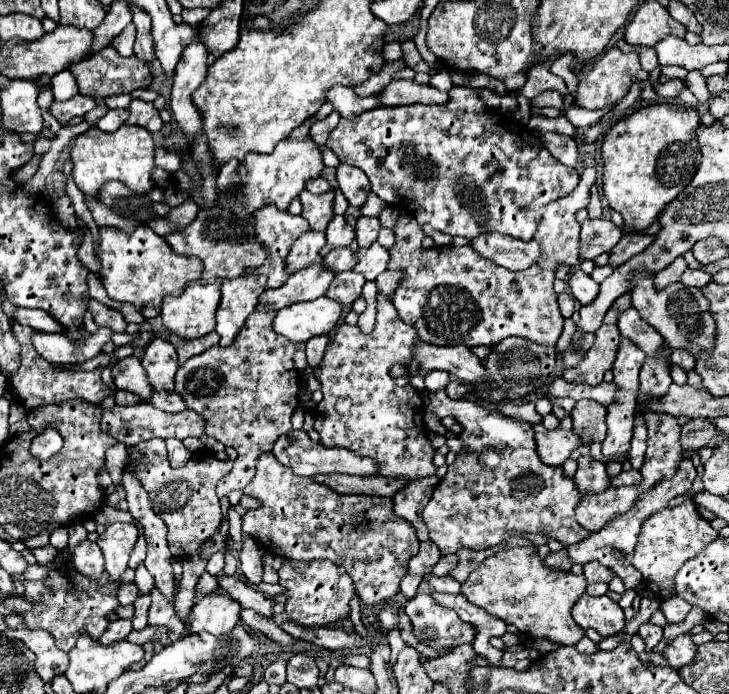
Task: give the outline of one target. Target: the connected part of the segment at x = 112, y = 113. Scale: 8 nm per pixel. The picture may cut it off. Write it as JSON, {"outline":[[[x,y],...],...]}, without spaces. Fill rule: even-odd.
{"outline":[[[107,110],[107,114],[97,122],[97,128],[103,132],[115,132],[127,122],[129,110]]]}

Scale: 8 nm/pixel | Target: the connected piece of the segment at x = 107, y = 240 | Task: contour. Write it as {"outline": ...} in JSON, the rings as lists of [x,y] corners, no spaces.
{"outline":[[[139,226],[129,236],[117,228],[99,228],[99,252],[101,282],[109,298],[117,302],[133,304],[147,320],[159,316],[159,304],[165,296],[177,296],[189,282],[201,278],[203,262],[195,256],[175,254],[165,238],[157,236],[149,226]]]}

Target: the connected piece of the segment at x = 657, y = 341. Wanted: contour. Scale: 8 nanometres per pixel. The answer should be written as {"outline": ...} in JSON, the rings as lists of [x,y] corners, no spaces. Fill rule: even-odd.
{"outline":[[[635,308],[625,310],[617,324],[619,324],[621,336],[629,338],[633,344],[637,344],[649,358],[653,354],[657,354],[657,350],[661,350],[661,346],[665,346],[661,334],[655,332],[651,326],[647,326]]]}

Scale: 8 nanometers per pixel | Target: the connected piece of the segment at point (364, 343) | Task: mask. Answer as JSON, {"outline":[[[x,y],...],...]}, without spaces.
{"outline":[[[377,294],[377,324],[373,334],[365,336],[359,326],[347,326],[343,324],[333,342],[327,346],[327,352],[323,356],[323,362],[313,370],[315,378],[321,382],[323,400],[315,408],[315,430],[321,436],[323,446],[337,446],[337,448],[349,448],[361,456],[369,456],[377,460],[381,466],[381,476],[389,478],[405,478],[407,482],[433,476],[437,472],[437,466],[433,466],[433,446],[427,440],[427,428],[425,428],[425,406],[419,396],[419,392],[413,386],[397,386],[393,384],[393,378],[389,376],[389,368],[393,364],[407,366],[411,362],[411,348],[417,340],[417,330],[413,326],[405,324],[395,306],[389,298],[383,294]]]}

